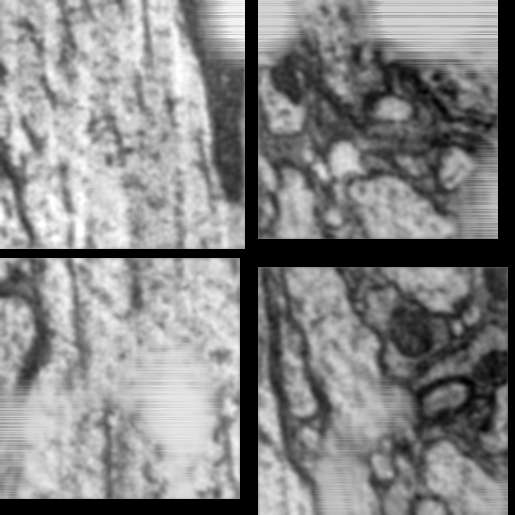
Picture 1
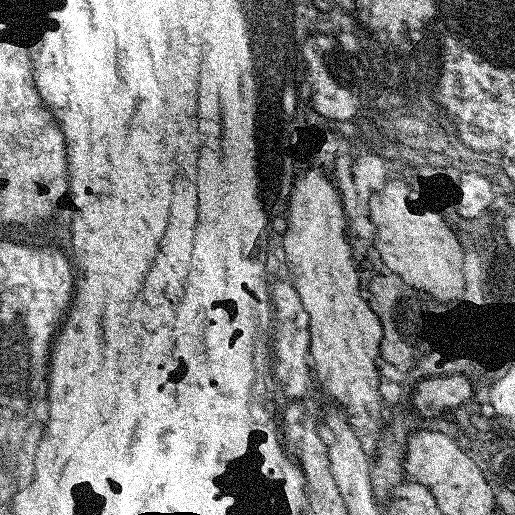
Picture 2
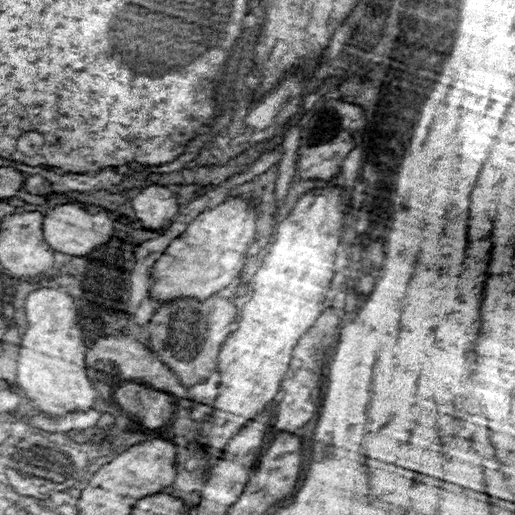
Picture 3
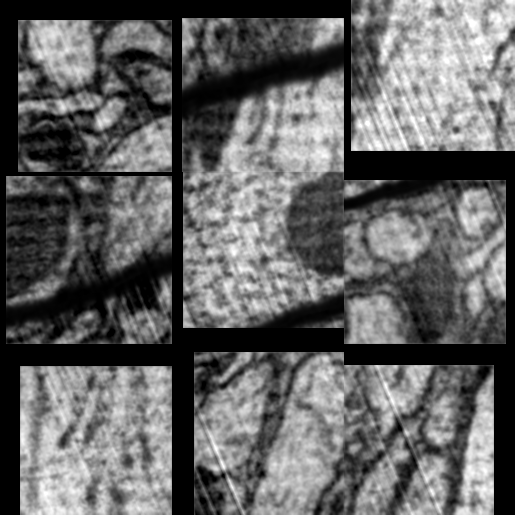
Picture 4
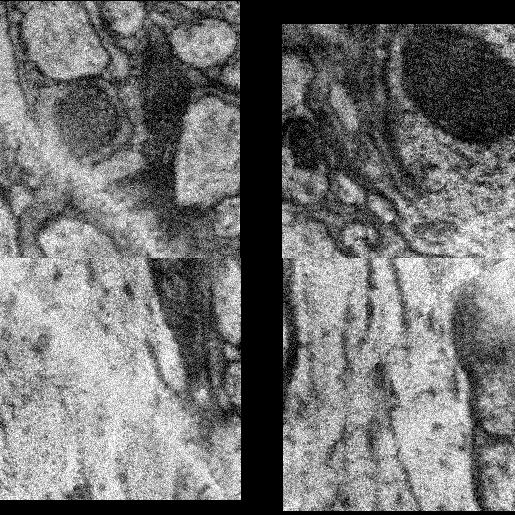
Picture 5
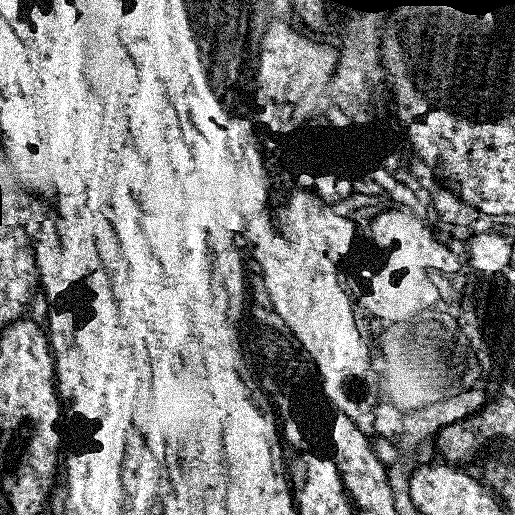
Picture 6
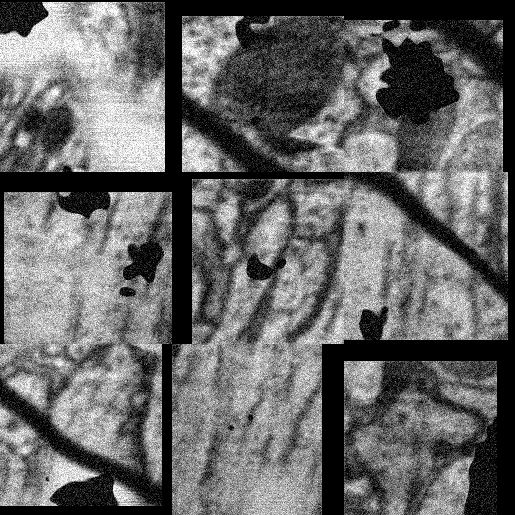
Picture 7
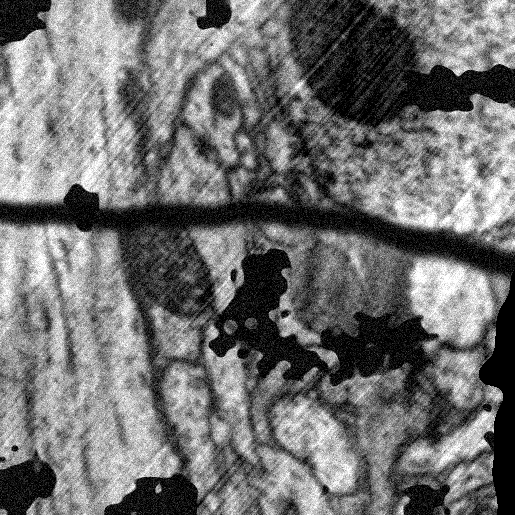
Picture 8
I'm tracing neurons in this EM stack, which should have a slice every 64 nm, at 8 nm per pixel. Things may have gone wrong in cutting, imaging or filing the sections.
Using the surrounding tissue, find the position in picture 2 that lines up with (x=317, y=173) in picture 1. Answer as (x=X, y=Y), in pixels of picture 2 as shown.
(x=339, y=190)

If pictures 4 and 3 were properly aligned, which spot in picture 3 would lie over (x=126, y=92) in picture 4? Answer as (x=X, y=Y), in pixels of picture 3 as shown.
(x=118, y=411)

